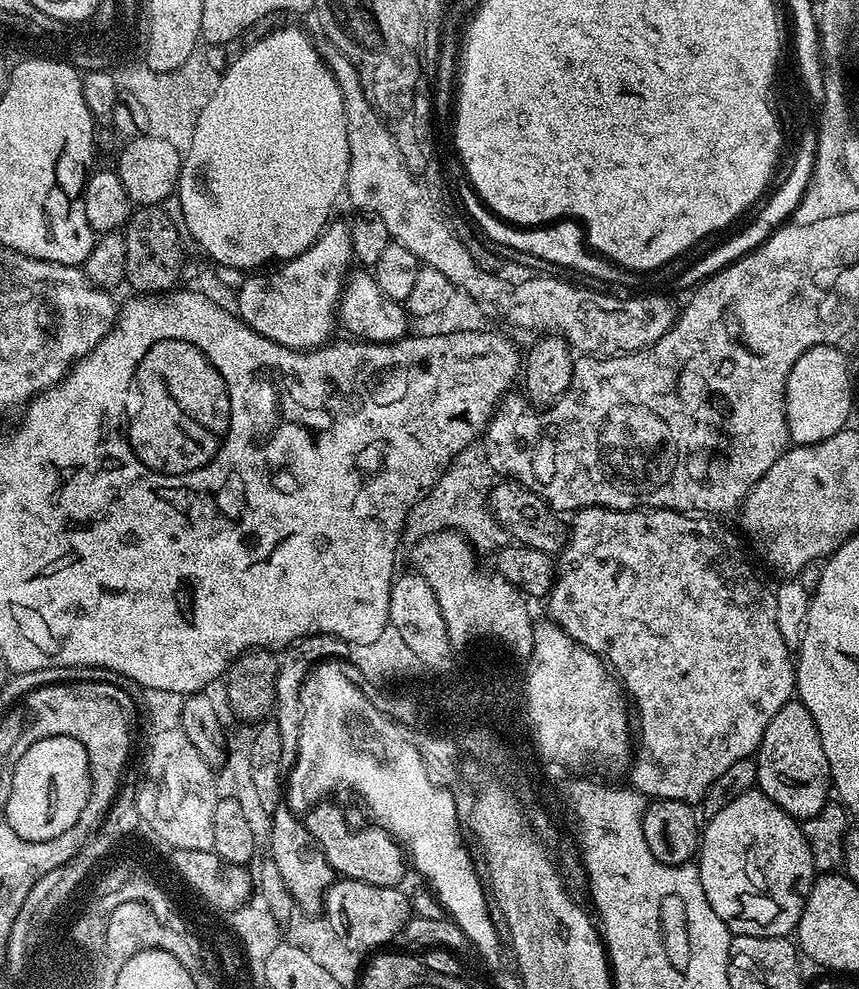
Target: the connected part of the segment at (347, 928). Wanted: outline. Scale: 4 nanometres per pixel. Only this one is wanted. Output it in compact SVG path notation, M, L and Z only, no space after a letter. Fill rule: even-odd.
M347 878L333 879L332 885L324 894L323 919L341 938L348 952L371 953L383 949L395 936L403 933L410 919L410 905L407 895L399 887L374 886L370 882L358 882Z

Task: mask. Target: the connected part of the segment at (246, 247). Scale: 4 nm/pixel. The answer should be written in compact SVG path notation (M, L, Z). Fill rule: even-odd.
M276 28L269 36L261 38L257 44L252 44L240 57L233 59L228 67L224 69L220 77L220 85L218 90L214 90L214 98L210 98L210 102L206 102L206 106L202 110L202 114L198 114L198 122L194 126L194 142L190 146L190 150L183 157L180 165L180 182L178 185L178 193L181 198L182 208L182 224L188 232L197 240L198 243L204 247L204 252L210 259L216 260L217 265L224 265L226 267L238 267L245 270L256 270L259 264L268 264L271 260L275 262L287 262L294 259L298 254L302 254L311 246L311 244L324 233L325 228L328 227L330 221L333 219L332 207L336 204L336 199L340 196L340 191L345 191L345 184L347 182L348 167L350 166L350 145L347 138L347 122L346 122L346 106L343 105L342 90L339 89L338 82L335 80L334 74L328 69L327 62L319 54L317 45L314 40L307 36L304 32L299 32L296 28Z

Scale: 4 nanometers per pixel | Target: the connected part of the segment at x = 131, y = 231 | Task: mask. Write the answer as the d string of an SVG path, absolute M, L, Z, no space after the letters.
M140 206L128 219L123 229L124 241L126 242L126 274L124 279L127 287L132 287L136 294L164 294L177 287L176 279L185 271L184 248L180 245L181 229L176 229L177 221L164 212L160 206Z

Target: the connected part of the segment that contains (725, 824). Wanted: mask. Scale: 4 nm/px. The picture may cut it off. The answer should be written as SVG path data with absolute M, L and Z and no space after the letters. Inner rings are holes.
M753 790L726 802L718 814L707 817L699 837L698 867L706 902L737 936L783 936L795 933L817 871L801 821L782 810L764 792Z

